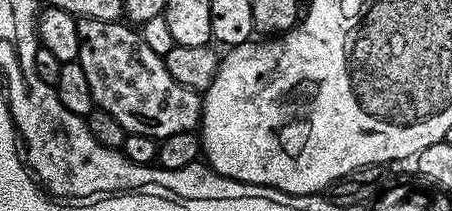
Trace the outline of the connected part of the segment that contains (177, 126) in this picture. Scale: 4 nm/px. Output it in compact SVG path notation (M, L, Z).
M78 18L80 52L78 63L84 68L92 100L119 122L127 134L152 136L159 140L172 132L197 131L202 120L203 95L172 80L163 55L144 44L141 33L125 21L105 22Z

